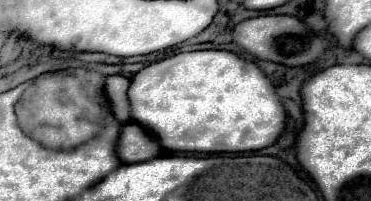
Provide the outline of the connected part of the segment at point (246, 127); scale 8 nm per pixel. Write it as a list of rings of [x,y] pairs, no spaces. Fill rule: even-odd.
[[[193,51],[193,53],[177,53],[173,57],[155,61],[147,67],[143,67],[139,73],[133,75],[131,79],[131,87],[127,89],[129,93],[129,103],[131,103],[131,117],[137,121],[137,125],[141,125],[143,129],[147,129],[147,133],[167,151],[187,151],[187,153],[245,153],[245,151],[259,151],[263,147],[269,147],[271,143],[277,141],[277,137],[283,133],[285,129],[285,109],[283,109],[283,101],[277,97],[275,87],[271,85],[271,81],[263,75],[263,71],[251,63],[245,61],[241,57],[237,57],[231,51]]]

